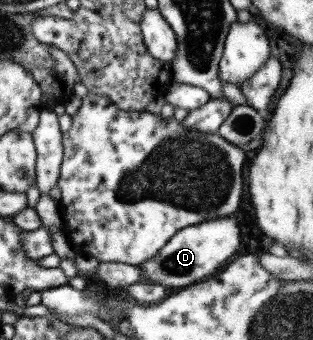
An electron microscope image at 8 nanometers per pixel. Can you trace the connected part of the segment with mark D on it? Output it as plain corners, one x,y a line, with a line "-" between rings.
233,214
233,216
206,220
179,230
160,248
156,256
139,264
139,269
143,272
146,281
182,288
200,283
200,280
204,280
206,276
220,270
220,266
236,254
238,248
240,248
240,228

